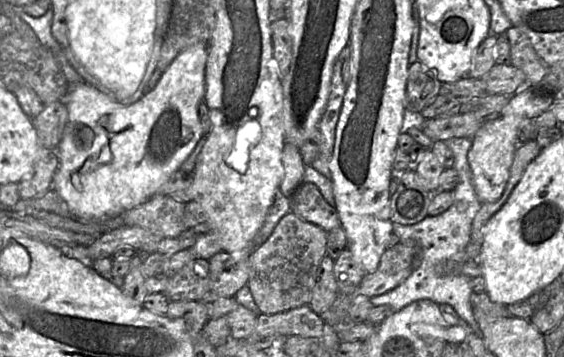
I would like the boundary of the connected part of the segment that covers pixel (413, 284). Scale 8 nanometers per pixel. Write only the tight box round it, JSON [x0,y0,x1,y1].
[370,137,482,332]

